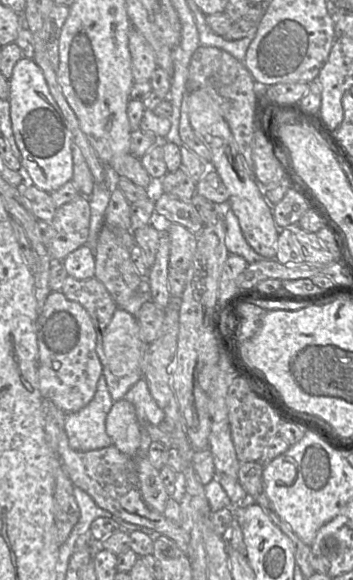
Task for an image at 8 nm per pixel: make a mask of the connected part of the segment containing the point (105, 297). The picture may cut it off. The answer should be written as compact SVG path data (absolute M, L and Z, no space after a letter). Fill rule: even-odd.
M67 276L60 291L88 312L99 333L110 323L118 309L105 286L95 277L78 280Z

